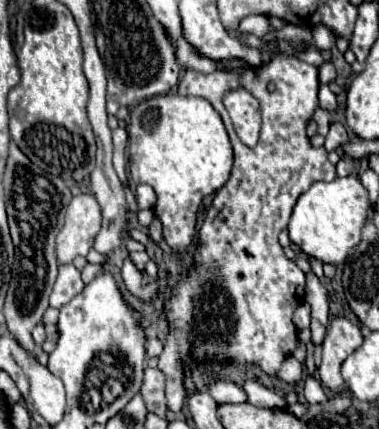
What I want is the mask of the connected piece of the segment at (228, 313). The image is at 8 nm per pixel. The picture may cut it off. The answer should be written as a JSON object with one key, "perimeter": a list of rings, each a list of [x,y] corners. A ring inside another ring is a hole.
{"perimeter":[[[277,57],[265,65],[243,69],[243,75],[237,75],[229,69],[213,71],[209,75],[187,69],[179,81],[181,95],[203,97],[219,111],[233,143],[235,163],[229,181],[215,193],[213,203],[207,209],[207,217],[199,231],[199,243],[193,253],[193,269],[179,277],[171,297],[167,299],[169,335],[163,355],[159,357],[159,369],[167,375],[167,407],[173,413],[179,413],[183,409],[183,399],[187,397],[187,373],[181,369],[181,353],[191,361],[191,365],[203,365],[205,361],[217,361],[225,365],[257,365],[263,373],[271,373],[271,377],[275,377],[281,369],[281,363],[297,349],[299,331],[293,325],[293,313],[301,303],[299,295],[305,295],[305,273],[283,253],[283,247],[279,245],[279,233],[287,227],[297,197],[309,185],[315,181],[331,182],[337,177],[335,165],[331,165],[327,159],[327,151],[323,147],[313,147],[305,135],[307,123],[319,109],[317,91],[317,67],[297,57]],[[269,83],[275,83],[273,93],[267,91]],[[239,87],[255,91],[255,99],[263,103],[263,125],[259,143],[255,147],[241,143],[223,105],[223,97]]]}

